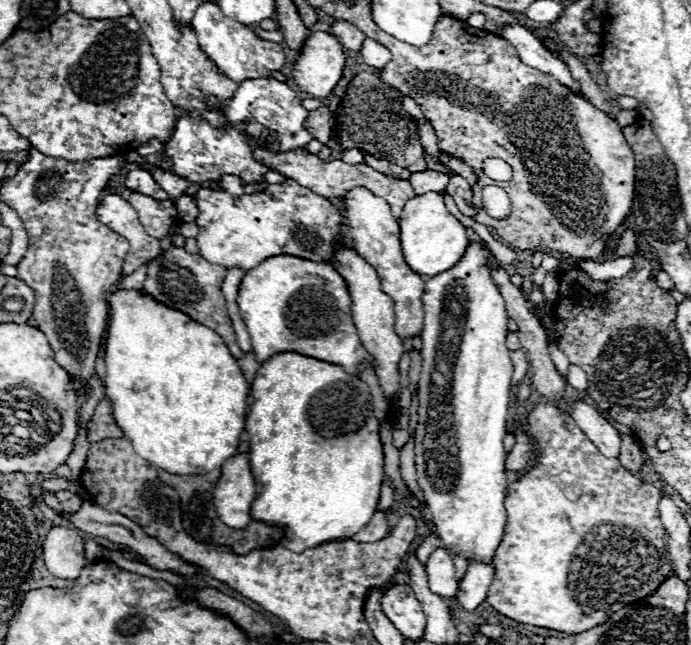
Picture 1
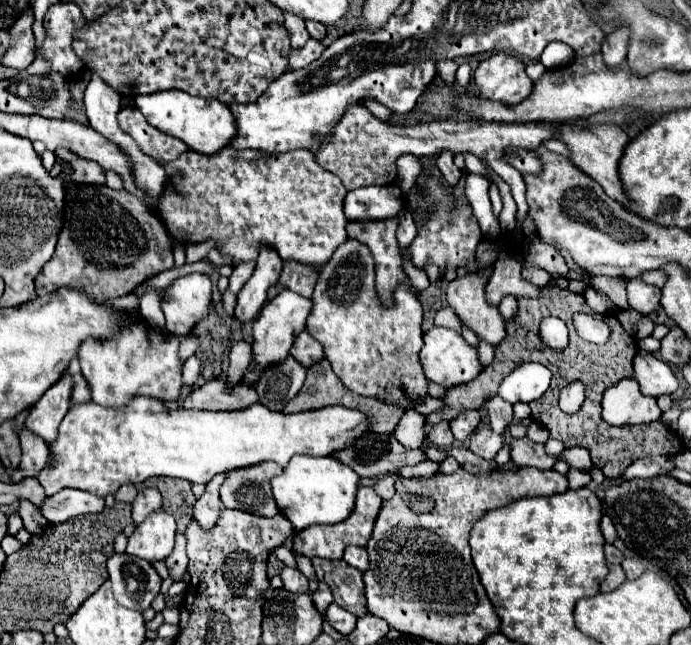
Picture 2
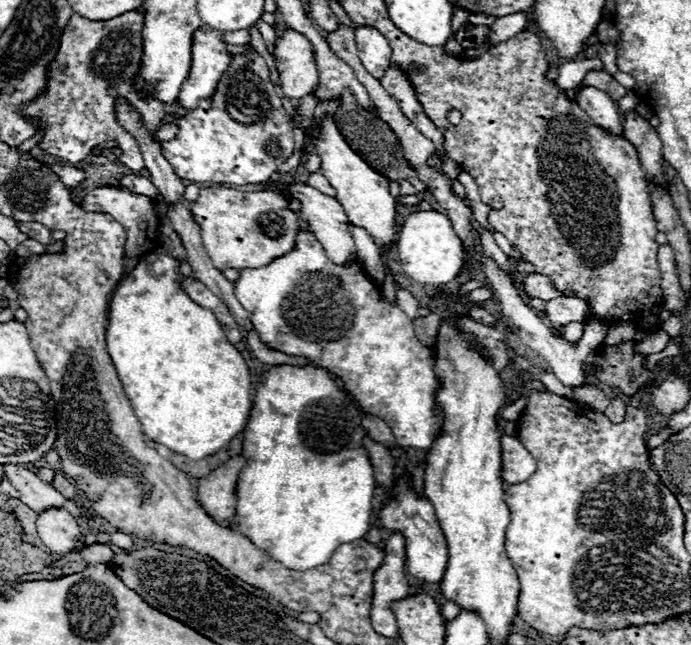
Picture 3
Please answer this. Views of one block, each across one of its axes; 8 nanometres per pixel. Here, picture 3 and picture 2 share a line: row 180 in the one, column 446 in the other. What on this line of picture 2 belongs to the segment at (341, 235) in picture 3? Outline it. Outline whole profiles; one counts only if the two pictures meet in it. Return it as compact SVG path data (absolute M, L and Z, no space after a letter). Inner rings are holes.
M492 268L480 274L456 278L454 282L448 284L446 300L464 326L468 326L480 340L492 346L498 346L506 336L506 330L504 330L506 322L500 316L498 308L488 306L486 302L484 288L488 284L490 274L492 274Z

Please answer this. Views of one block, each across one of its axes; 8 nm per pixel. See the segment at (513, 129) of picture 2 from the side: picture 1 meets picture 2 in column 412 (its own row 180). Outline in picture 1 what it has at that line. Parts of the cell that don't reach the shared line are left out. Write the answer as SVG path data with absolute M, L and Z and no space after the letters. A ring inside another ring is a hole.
M132 170L126 174L126 186L132 192L140 192L144 196L150 196L154 200L168 200L168 194L156 184L156 180L152 178L150 172L146 170Z

